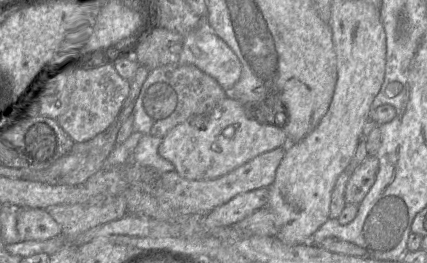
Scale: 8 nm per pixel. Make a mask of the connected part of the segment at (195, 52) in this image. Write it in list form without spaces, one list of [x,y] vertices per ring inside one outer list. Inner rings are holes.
[[[207,17],[197,28],[184,36],[178,64],[196,66],[202,72],[214,78],[227,93],[237,83],[242,71],[238,57],[211,29],[207,23]]]

